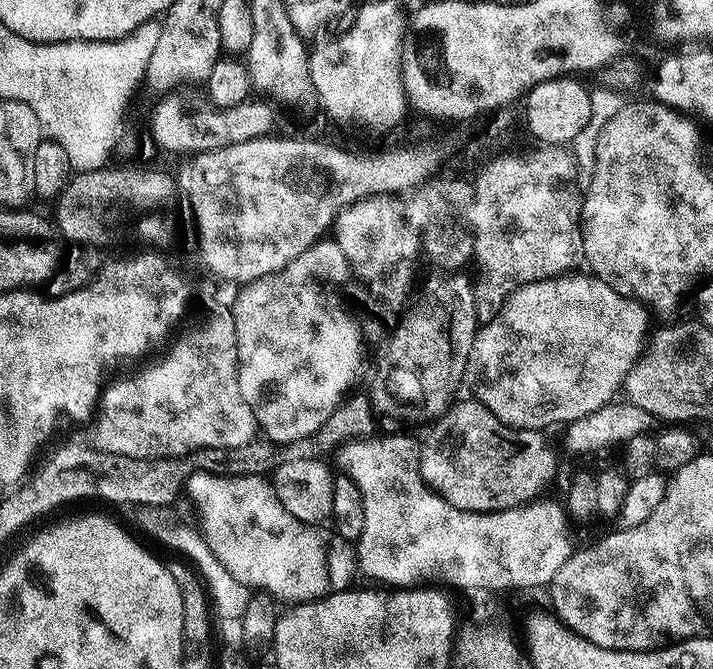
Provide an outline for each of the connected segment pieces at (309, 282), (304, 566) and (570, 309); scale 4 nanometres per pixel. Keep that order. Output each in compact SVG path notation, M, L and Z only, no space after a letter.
M321 238L306 254L298 254L294 262L282 266L282 270L243 285L237 291L240 293L236 301L231 301L236 323L238 390L254 414L257 429L274 444L290 443L314 434L353 391L352 383L364 360L364 340L340 293L347 280L350 280L350 269L342 246L338 246L335 238Z
M196 472L191 479L189 479L186 487L187 495L192 495L192 500L196 503L198 509L202 510L208 516L208 530L205 529L204 540L208 543L210 550L213 551L218 558L219 562L222 562L226 570L233 575L233 578L240 584L244 584L249 590L263 590L269 592L271 596L276 597L277 601L284 602L312 602L317 598L323 598L329 593L336 594L343 593L345 589L349 587L348 584L352 580L352 575L357 575L358 569L356 566L356 560L354 557L354 548L349 541L342 539L342 537L335 534L329 534L320 532L319 527L311 524L304 524L298 518L294 518L287 512L282 506L282 502L278 502L278 498L274 494L269 481L261 476L215 476L212 473Z
M565 274L556 276L553 280L539 280L530 282L522 288L516 288L508 296L508 302L501 308L500 312L493 320L487 321L477 331L476 340L472 343L472 358L470 361L470 380L476 387L475 399L489 408L506 426L511 428L534 428L537 430L549 430L555 424L567 426L573 424L578 418L586 418L586 414L594 414L594 410L605 408L613 403L621 391L626 374L638 362L638 358L644 353L645 347L650 339L650 327L648 328L648 312L639 299L632 296L624 296L618 290L614 290L606 282L602 282L596 276L585 274Z

